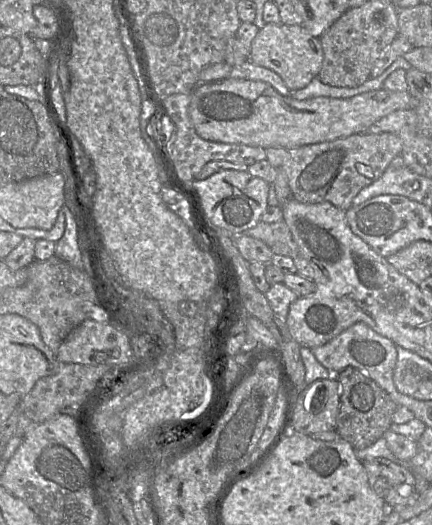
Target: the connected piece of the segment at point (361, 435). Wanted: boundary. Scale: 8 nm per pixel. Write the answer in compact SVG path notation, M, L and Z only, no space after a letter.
M357 368L343 369L337 374L337 380L340 385L340 405L335 431L340 439L348 442L355 450L367 448L388 431L398 406L386 391Z

